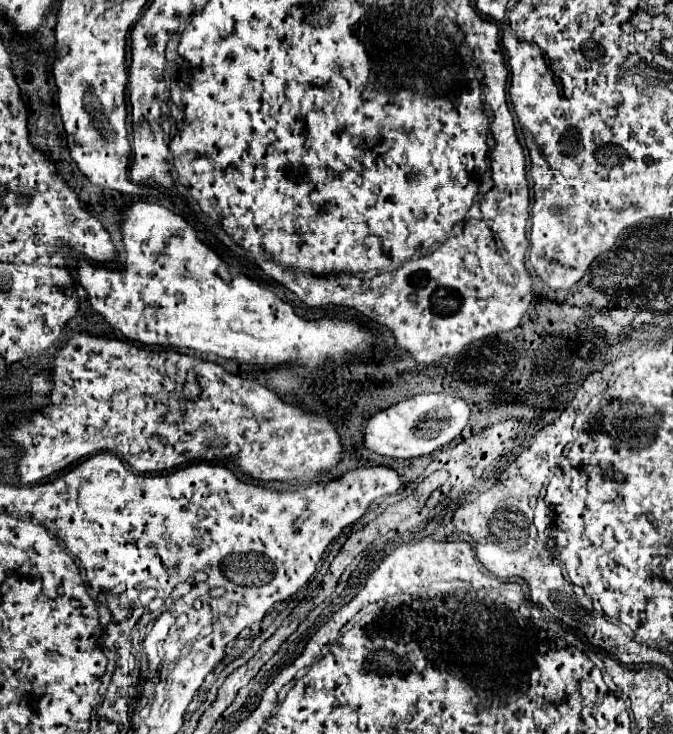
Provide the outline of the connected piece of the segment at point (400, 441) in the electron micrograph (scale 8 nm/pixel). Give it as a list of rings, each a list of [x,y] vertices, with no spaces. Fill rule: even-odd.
[[[447,393],[417,395],[371,415],[363,431],[363,445],[377,455],[395,459],[413,459],[429,455],[431,451],[455,439],[467,425],[469,415],[471,415],[469,405],[457,395]]]

